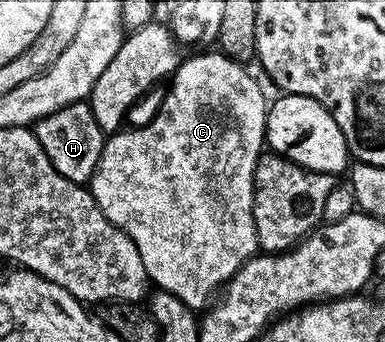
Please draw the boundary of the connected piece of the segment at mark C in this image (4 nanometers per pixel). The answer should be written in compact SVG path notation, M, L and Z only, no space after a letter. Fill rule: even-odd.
M204 49L201 55L192 55L189 59L187 56L171 76L172 88L165 93L164 100L161 101L160 108L156 111L156 116L145 127L136 127L133 131L121 129L105 138L102 157L90 180L90 190L94 201L98 201L98 209L102 209L102 213L106 213L110 222L118 229L125 231L130 237L130 241L134 241L149 280L159 290L178 297L178 301L182 301L197 313L203 312L213 302L214 296L223 288L224 284L232 279L234 273L238 273L240 266L258 251L256 226L252 212L252 192L256 163L260 160L266 147L264 134L266 133L270 99L269 96L264 96L259 81L248 70L249 68L245 64L226 57L218 49Z

